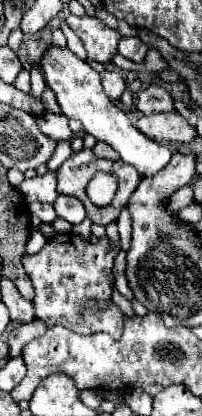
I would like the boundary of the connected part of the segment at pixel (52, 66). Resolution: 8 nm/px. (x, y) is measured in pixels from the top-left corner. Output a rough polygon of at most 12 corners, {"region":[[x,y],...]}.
{"region":[[68,46],[40,58],[66,118],[110,144],[140,176],[172,152],[142,136]]}

